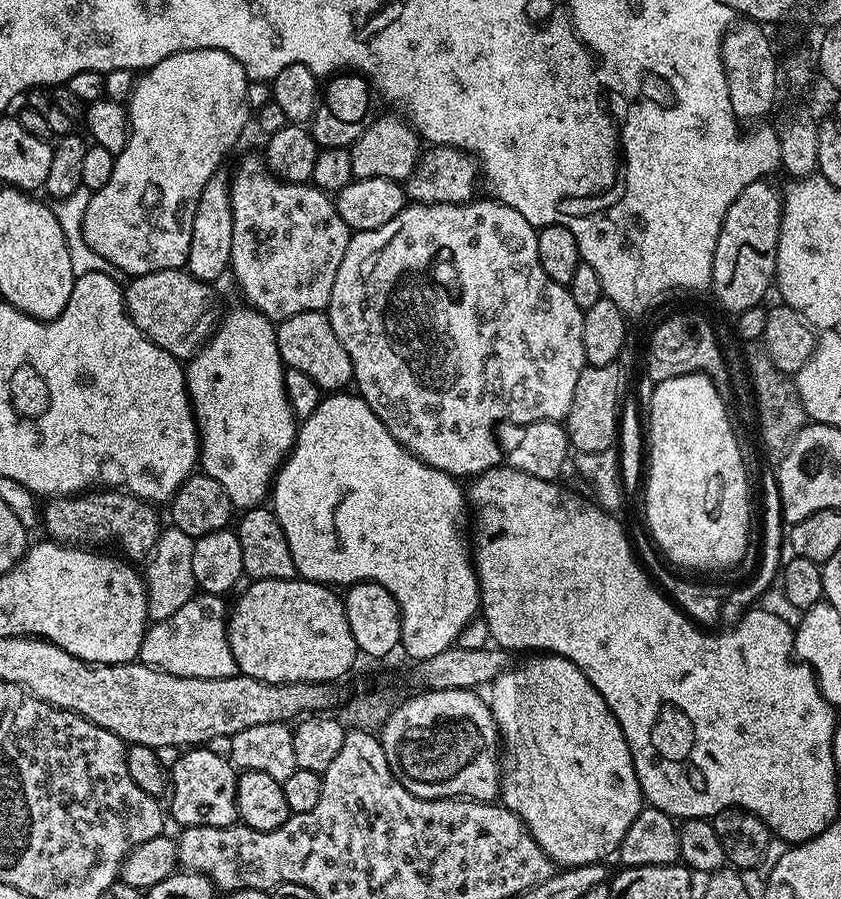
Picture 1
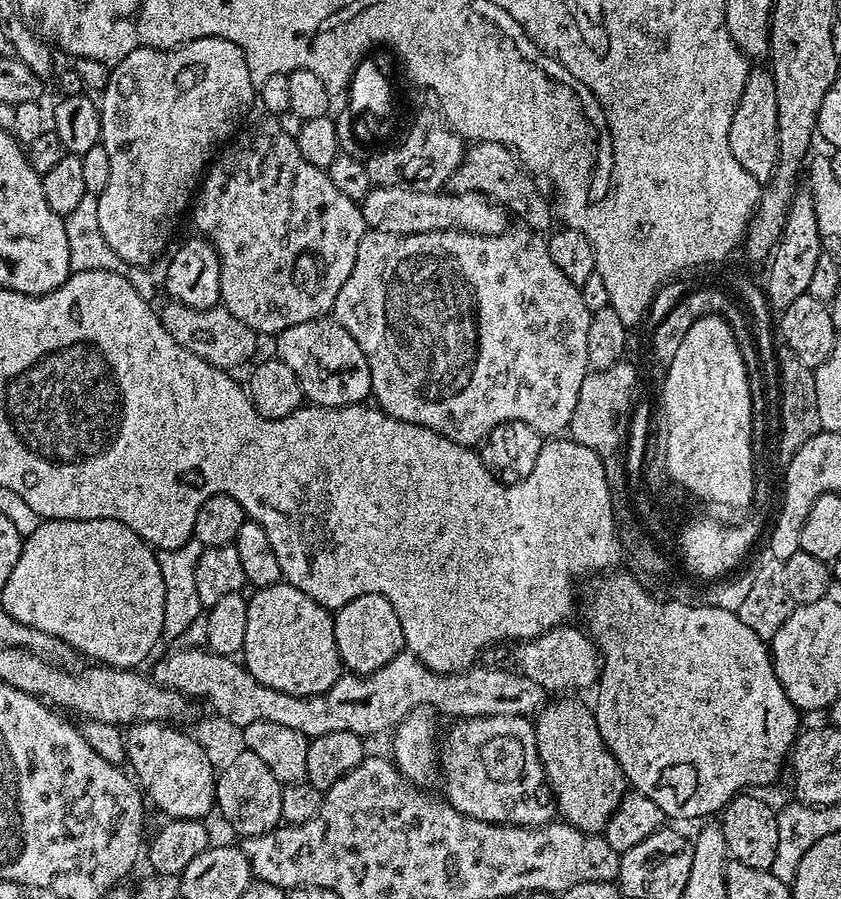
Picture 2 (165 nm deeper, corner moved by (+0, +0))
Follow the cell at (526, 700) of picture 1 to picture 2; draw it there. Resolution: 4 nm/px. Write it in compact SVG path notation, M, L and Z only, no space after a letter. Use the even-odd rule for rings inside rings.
M556 698L534 716L536 749L544 767L546 783L561 819L583 832L601 833L622 802L626 781L622 766L606 746L598 730L595 711L580 698Z

